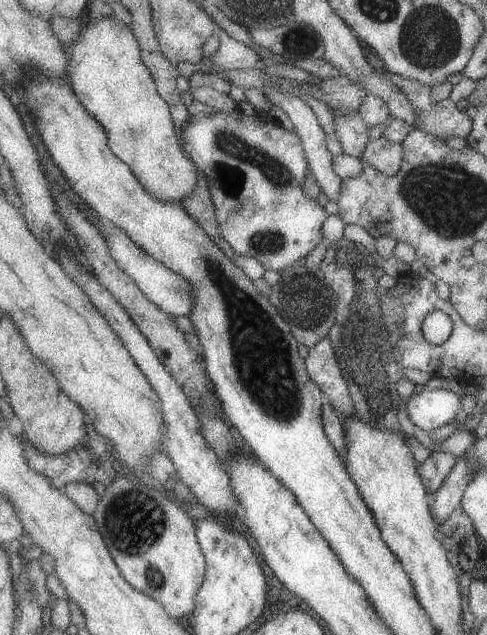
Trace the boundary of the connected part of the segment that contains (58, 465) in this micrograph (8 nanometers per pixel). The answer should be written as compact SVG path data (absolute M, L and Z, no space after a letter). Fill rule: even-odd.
M22 434L20 439L24 441L26 459L30 461L30 467L36 473L48 477L54 487L63 489L70 483L94 485L94 481L106 482L100 467L92 461L92 453L88 447L82 445L62 455L46 455L38 451L36 445L32 445L26 435Z

